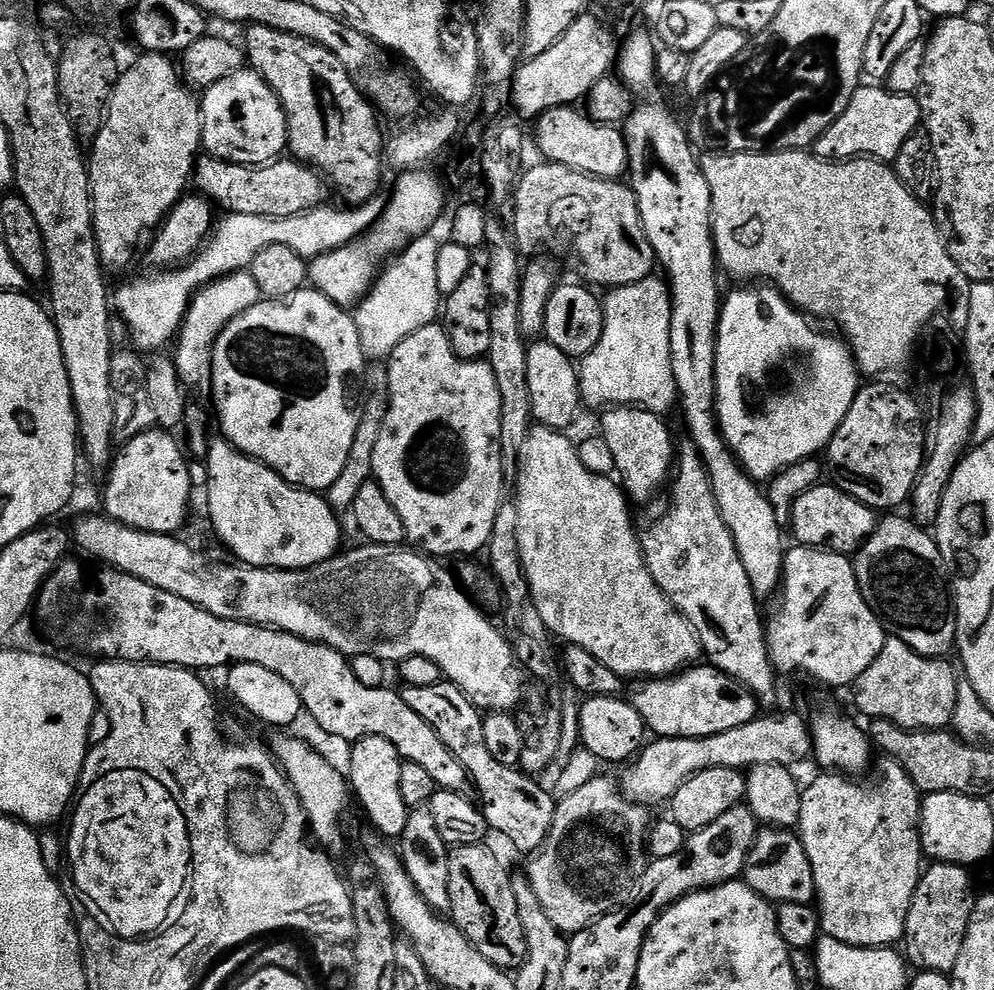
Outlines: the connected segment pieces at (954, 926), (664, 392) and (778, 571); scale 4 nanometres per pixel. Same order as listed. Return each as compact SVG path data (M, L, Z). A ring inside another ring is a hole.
M939 862L933 863L931 865L932 869L925 871L920 877L920 885L916 887L916 892L912 895L912 905L908 911L907 918L904 919L904 934L902 937L902 952L908 960L913 964L914 967L920 968L916 970L923 970L928 974L951 974L954 970L954 962L958 962L958 950L962 950L962 938L966 934L968 929L968 922L972 919L974 915L974 904L972 908L972 880L968 877L969 869L967 867L958 864L942 864Z
M650 274L642 282L630 286L611 289L608 297L603 297L604 325L602 338L598 338L598 346L589 356L585 356L578 364L580 381L580 399L592 408L608 410L613 406L639 408L653 414L664 414L668 407L677 403L676 383L672 377L670 366L670 314L672 306L668 295L668 287L659 275Z
M727 455L716 456L710 464L710 483L718 514L732 535L742 570L746 572L748 585L756 598L771 597L780 585L784 574L785 553L780 553L780 528L772 507L738 476L739 469Z

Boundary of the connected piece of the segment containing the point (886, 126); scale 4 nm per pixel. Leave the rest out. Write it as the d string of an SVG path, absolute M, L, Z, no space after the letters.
M861 87L850 106L846 106L844 113L836 119L834 126L830 126L830 130L826 130L826 134L822 134L822 138L814 145L814 156L825 162L847 162L861 158L872 162L892 162L895 161L898 150L902 150L902 146L917 131L919 124L920 106L912 96L893 97L884 93L881 87Z

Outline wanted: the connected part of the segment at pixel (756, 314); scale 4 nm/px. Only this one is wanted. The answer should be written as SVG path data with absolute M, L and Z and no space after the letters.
M732 292L728 296L727 293L720 309L719 323L716 326L714 416L718 421L718 432L720 436L724 435L725 442L732 447L731 455L738 461L739 467L744 472L748 471L754 479L764 480L763 482L771 481L773 476L779 476L787 468L793 468L804 460L813 459L817 455L815 452L823 453L834 438L838 426L846 418L858 391L858 383L856 384L858 372L845 345L841 341L840 345L836 340L815 336L811 326L806 321L799 320L795 316L797 313L791 307L788 308L774 296L760 297L756 292Z

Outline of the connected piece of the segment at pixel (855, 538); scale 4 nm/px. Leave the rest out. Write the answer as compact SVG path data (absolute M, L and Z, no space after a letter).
M821 483L811 492L802 494L802 498L798 498L798 502L794 502L790 517L792 536L800 543L797 545L801 549L823 550L826 553L851 557L876 531L878 527L877 513L853 500L839 487L827 483Z

